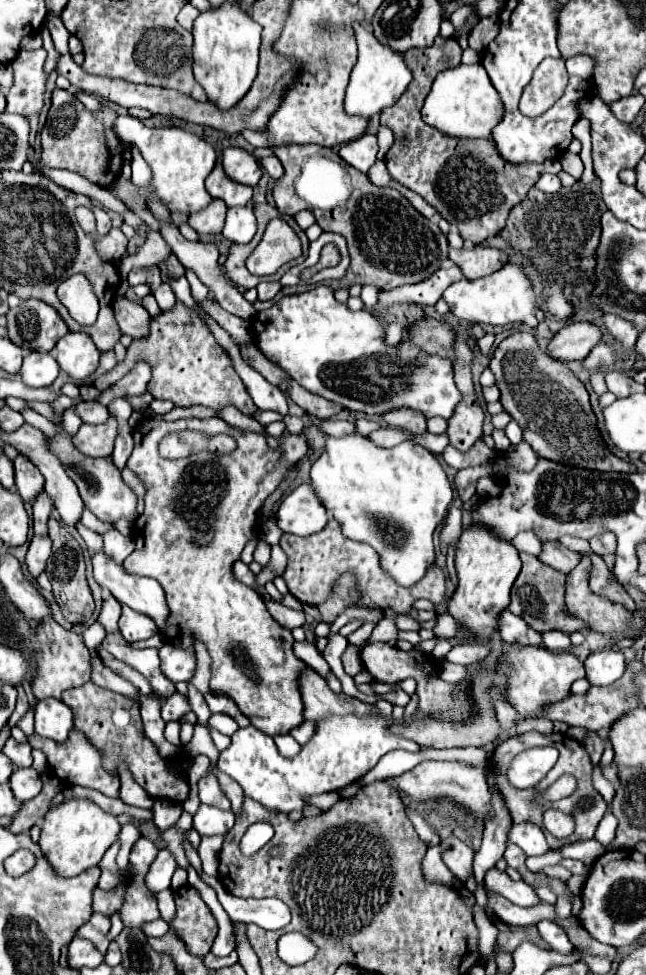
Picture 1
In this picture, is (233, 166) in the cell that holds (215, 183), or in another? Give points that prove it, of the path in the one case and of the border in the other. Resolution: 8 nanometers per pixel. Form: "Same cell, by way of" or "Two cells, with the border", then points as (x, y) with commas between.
Two cells, with the border (219, 159), (222, 163), (222, 168), (224, 169), (226, 176), (228, 176), (230, 180), (238, 182), (238, 184), (253, 187)

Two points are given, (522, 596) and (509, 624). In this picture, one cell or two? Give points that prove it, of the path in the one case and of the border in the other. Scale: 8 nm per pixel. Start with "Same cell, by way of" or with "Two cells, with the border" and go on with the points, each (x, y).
Two cells, with the border (508, 609), (510, 610), (510, 612), (513, 612), (516, 616), (520, 616), (520, 618), (523, 618), (532, 628), (534, 628), (535, 631), (542, 633)

